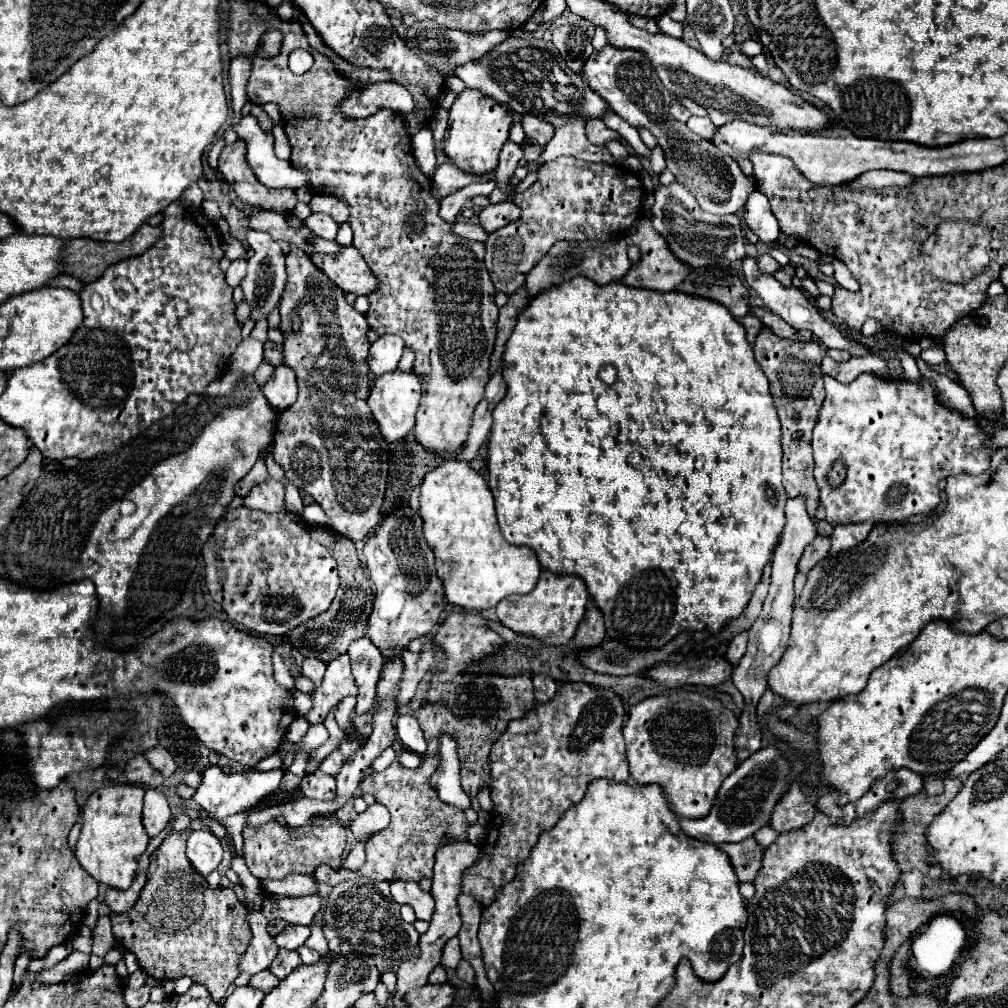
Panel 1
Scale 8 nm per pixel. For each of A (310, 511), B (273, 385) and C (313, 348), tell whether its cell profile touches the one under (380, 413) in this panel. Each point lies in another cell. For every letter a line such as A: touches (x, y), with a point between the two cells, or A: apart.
A: apart
B: apart
C: touches (374, 419)

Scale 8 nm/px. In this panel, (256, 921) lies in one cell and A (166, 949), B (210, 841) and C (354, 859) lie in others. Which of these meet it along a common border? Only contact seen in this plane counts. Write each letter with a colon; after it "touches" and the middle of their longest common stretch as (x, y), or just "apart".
A: touches (247, 944)
B: apart
C: apart

